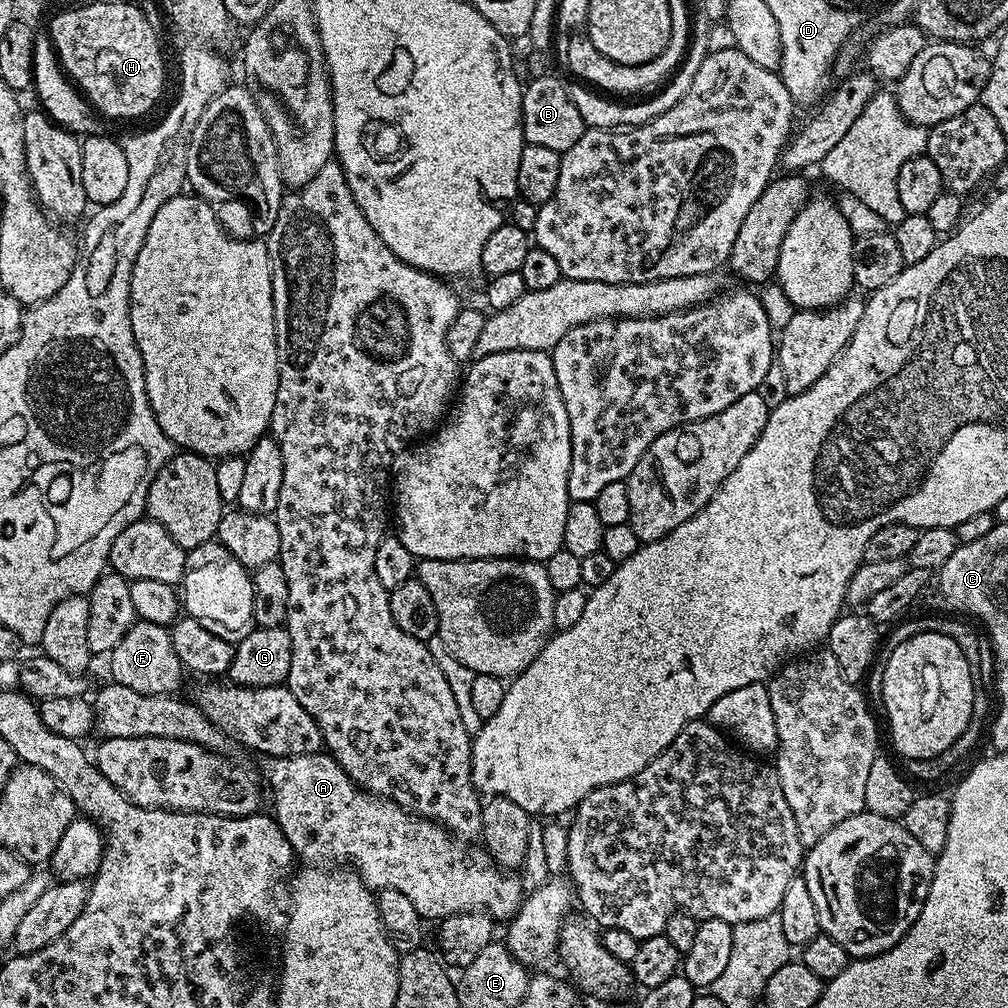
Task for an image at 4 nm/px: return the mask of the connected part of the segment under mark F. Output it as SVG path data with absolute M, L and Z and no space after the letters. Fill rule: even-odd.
M137 620L130 630L126 630L122 642L114 646L107 660L108 668L112 671L111 679L122 686L130 686L130 690L138 690L138 694L166 696L175 693L180 679L186 676L178 654L174 654L171 631L145 620Z

